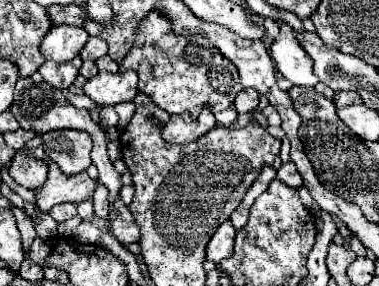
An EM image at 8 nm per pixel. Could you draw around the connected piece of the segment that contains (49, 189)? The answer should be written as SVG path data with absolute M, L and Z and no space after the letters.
M25 145L22 149L36 158L48 161L48 179L40 189L34 191L36 205L42 213L48 213L58 203L76 203L78 205L84 199L92 197L98 181L90 179L86 171L82 171L78 175L64 175L58 169L58 165L48 159L42 146L29 148Z

